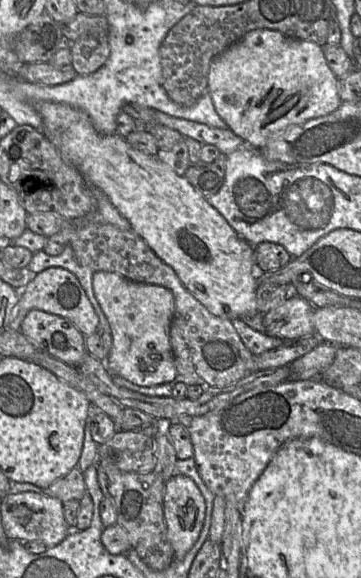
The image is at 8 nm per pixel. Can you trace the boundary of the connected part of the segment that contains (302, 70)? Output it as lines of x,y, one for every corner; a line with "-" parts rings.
269,29
252,30
217,55
210,64
208,90
218,115
228,128
256,149
262,149
274,135
288,127
328,115
342,103
338,78
327,64
323,47

